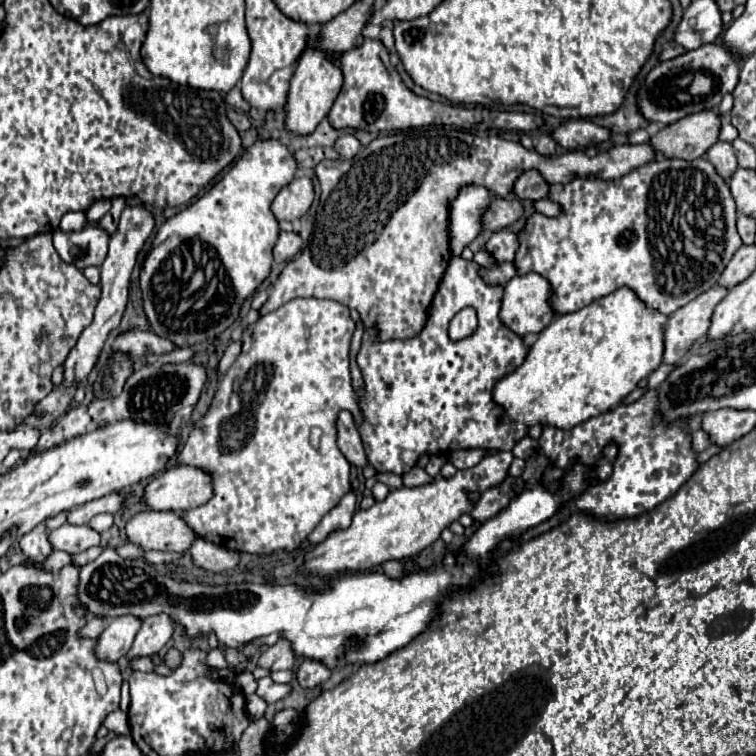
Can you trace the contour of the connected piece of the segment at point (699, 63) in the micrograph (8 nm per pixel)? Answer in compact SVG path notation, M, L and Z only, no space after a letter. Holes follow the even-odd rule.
M707 43L707 45L701 45L699 49L687 51L681 57L659 63L639 87L637 99L639 99L641 113L651 123L669 125L691 113L699 113L703 109L715 109L721 103L721 97L731 93L739 83L739 63L741 63L741 57L735 57L735 53L721 43L717 45ZM697 73L707 77L707 97L705 97L705 85L697 89L693 87Z

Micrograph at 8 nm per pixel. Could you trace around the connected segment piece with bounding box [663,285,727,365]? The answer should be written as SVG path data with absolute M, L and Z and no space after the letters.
M711 287L701 293L695 301L687 303L683 309L669 315L665 325L665 355L667 365L675 365L687 353L687 349L697 343L711 325L711 313L715 305L727 295L723 287Z

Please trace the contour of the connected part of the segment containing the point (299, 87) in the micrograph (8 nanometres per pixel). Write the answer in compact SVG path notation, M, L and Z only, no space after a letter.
M305 49L305 53L299 59L297 71L291 79L287 105L285 105L285 129L293 135L311 135L317 125L327 117L331 105L335 103L335 97L339 95L343 85L343 75L339 67L331 61L327 61L327 55L315 49Z

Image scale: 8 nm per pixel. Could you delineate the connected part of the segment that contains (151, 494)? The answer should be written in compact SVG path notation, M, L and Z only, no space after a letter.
M183 465L153 477L143 489L143 503L149 511L183 511L207 503L211 495L211 477Z

